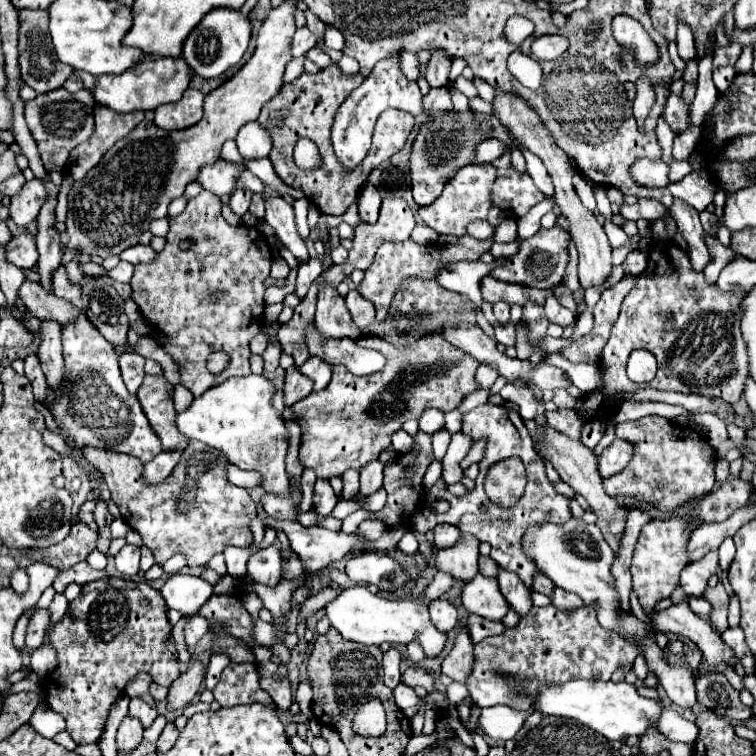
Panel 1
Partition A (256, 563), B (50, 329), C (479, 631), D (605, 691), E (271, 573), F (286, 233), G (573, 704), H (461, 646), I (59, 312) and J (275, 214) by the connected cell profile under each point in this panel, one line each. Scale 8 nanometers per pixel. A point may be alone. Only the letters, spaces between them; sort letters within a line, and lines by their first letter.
A E
B
C
D G
F J
H
I

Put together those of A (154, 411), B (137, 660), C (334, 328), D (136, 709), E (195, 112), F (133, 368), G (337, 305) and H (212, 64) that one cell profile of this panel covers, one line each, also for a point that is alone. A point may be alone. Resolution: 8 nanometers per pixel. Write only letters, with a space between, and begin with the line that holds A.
A
B
C G
D
E
F
H

